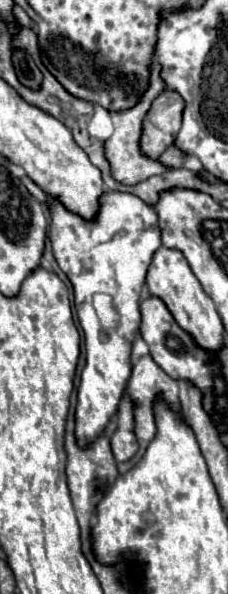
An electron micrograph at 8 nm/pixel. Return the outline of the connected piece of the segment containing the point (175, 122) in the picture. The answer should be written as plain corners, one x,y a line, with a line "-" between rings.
162,92
150,106
140,136
140,150
144,156
158,160
158,156
174,142
182,120
182,98
176,92

